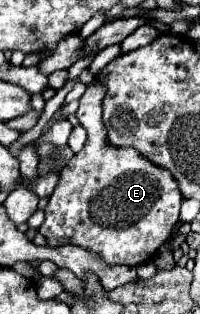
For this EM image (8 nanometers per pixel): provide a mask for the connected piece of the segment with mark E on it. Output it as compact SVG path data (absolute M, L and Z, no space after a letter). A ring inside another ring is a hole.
M92 81L84 97L80 99L76 117L80 125L86 129L88 139L84 149L64 165L60 181L44 209L46 219L38 231L48 239L50 247L72 243L104 255L104 261L108 261L110 265L122 263L136 267L144 261L150 261L152 255L158 251L158 247L170 237L170 231L178 221L180 203L184 197L178 189L178 181L172 177L172 173L168 173L168 169L162 169L152 161L146 161L146 157L140 155L136 149L110 145L108 131L102 123L102 97L104 97L104 87L98 85L98 81Z

